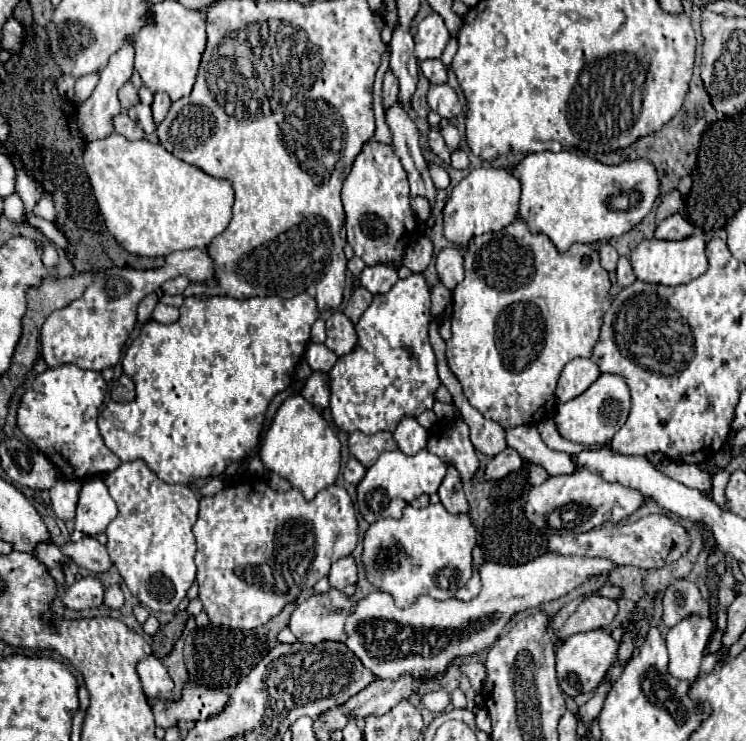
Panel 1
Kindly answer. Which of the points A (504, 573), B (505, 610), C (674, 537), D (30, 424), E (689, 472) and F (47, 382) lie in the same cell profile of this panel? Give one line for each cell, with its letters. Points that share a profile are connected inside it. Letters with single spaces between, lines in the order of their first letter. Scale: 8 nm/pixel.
A B
C
D F
E

